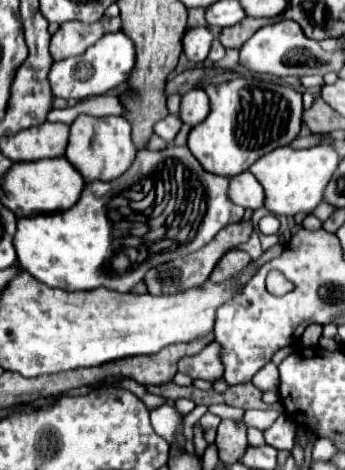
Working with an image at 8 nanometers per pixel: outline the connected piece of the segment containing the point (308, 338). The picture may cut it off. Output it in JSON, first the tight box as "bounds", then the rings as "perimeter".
{"bounds":[302,325,322,347],"perimeter":[[[310,325],[302,335],[302,343],[304,343],[304,347],[312,347],[312,345],[318,345],[320,337],[322,337],[322,327],[320,325]]]}

